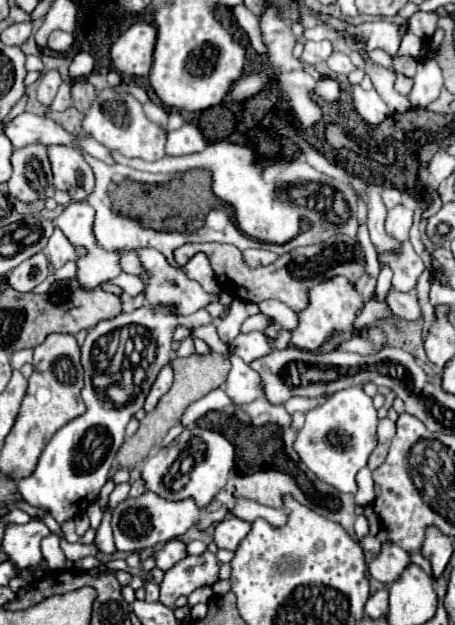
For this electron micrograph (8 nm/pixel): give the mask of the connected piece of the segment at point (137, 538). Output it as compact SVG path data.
M150 490L144 492L138 498L126 498L112 510L112 534L114 544L118 550L124 552L138 552L150 546L156 546L158 542L168 542L178 536L182 536L188 528L192 528L202 514L202 508L192 502L192 498L172 502L166 498L160 498L158 494L152 494Z

